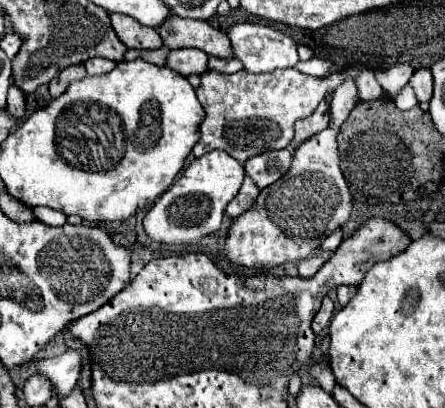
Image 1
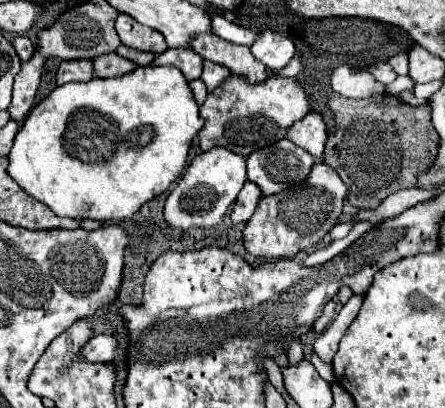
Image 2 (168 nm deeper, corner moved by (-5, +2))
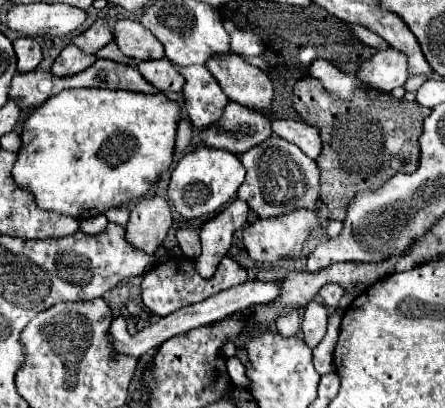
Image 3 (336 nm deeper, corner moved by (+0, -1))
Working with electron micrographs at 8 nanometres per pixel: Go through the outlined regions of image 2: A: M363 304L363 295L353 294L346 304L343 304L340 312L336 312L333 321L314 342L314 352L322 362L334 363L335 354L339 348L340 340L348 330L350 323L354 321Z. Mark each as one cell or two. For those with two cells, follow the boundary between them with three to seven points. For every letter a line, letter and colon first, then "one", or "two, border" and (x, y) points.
A: one

